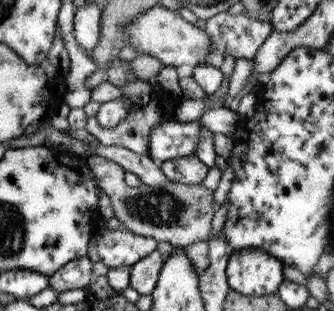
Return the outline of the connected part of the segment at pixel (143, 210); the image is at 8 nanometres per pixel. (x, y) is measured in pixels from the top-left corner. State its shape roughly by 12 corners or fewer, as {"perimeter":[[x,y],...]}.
{"perimeter":[[87,158],[123,230],[205,244],[214,191],[168,181],[130,187],[124,168]]}

